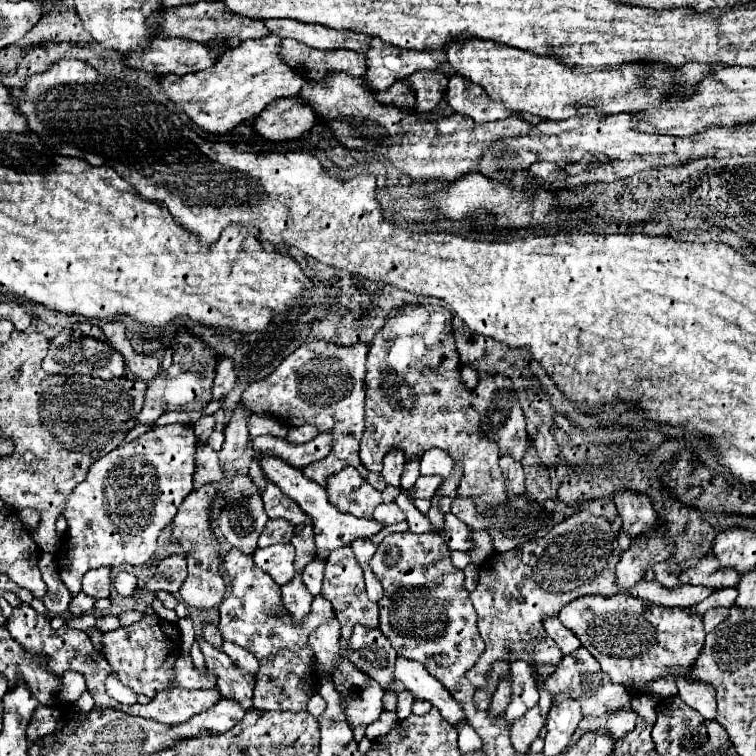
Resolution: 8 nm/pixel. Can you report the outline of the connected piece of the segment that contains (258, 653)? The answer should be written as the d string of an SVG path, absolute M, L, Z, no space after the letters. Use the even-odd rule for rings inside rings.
M230 549L224 557L224 569L230 577L232 591L220 605L220 633L226 641L232 641L246 651L250 651L260 661L260 673L256 675L254 707L256 709L286 709L286 711L306 711L306 703L312 693L318 691L318 681L312 675L310 661L312 649L308 647L308 635L312 629L324 621L334 619L334 607L322 595L314 597L310 615L302 625L290 625L290 621L274 621L270 609L280 601L280 587L276 581L254 565L252 557L246 557L240 549Z

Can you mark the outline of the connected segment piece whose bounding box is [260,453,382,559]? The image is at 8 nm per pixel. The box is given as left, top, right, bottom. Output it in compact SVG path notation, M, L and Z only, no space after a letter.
M262 453L262 455L260 455L260 465L262 465L264 473L268 475L268 479L270 479L272 483L276 483L288 497L292 497L292 499L302 507L304 513L308 513L308 515L312 517L312 521L314 521L314 535L316 535L314 541L316 541L318 557L326 559L334 549L344 547L344 545L350 545L354 539L372 537L374 533L378 533L378 531L382 529L382 525L378 525L374 519L358 519L358 517L354 517L354 515L340 513L340 511L328 501L326 491L324 491L318 483L306 479L306 477L302 475L302 471L298 471L298 469L286 465L280 457Z

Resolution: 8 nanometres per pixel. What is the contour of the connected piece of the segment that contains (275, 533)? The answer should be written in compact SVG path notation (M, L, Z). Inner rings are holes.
M270 519L258 539L258 545L266 547L266 545L274 545L274 543L290 543L292 535L294 535L294 525L290 525L290 521Z

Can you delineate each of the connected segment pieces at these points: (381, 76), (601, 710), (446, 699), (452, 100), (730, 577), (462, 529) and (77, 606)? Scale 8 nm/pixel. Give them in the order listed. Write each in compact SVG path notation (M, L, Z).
M378 39L372 41L366 55L366 75L364 87L370 91L388 89L398 77L408 77L414 71L430 69L436 71L444 59L444 51L410 51L386 45Z
M580 647L576 653L564 655L558 669L542 685L536 685L536 687L546 689L552 695L552 703L556 703L556 699L560 695L566 695L566 697L578 701L582 705L584 717L600 717L600 715L614 713L614 711L630 705L630 693L626 693L626 689L622 689L622 685L614 685L606 677L606 673L600 669L598 661L584 647Z
M398 657L396 679L402 681L404 687L410 689L416 699L428 699L434 707L438 707L442 717L446 717L446 721L450 721L452 725L456 725L460 719L466 719L454 697L450 697L444 685L438 679L434 679L422 663L410 661L406 657Z
M452 75L448 79L442 103L446 103L454 113L470 117L478 123L496 121L510 115L510 111L504 109L504 105L490 101L490 97L486 97L486 91L482 87L466 81L466 77L460 75Z
M712 551L704 561L700 561L694 567L688 567L682 571L680 581L690 585L710 585L714 589L720 587L736 587L738 585L738 573L734 569L722 569L722 565L714 559Z
M446 513L444 515L444 527L442 527L442 537L450 545L450 549L460 549L460 551L470 551L470 531L464 521L460 521L456 515Z
M78 593L78 597L74 597L70 601L70 605L68 605L68 613L74 615L74 617L76 615L84 615L84 613L88 613L88 611L94 609L94 603L96 603L96 599L88 597L86 593Z

